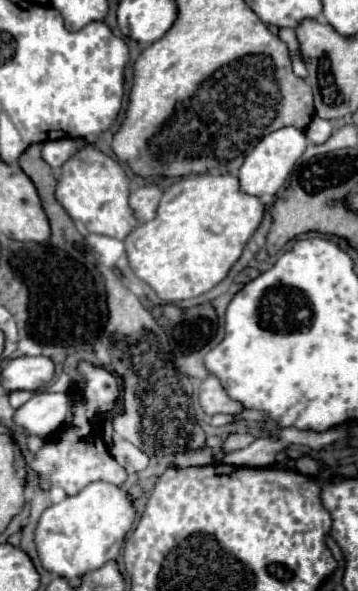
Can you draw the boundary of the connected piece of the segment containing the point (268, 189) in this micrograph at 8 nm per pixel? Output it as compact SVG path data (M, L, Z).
M285 126L279 128L275 132L271 132L267 138L263 138L255 150L251 150L239 170L239 184L241 190L251 194L251 196L273 196L287 180L293 164L303 156L305 148L307 148L307 136L303 130L293 128L293 126Z

